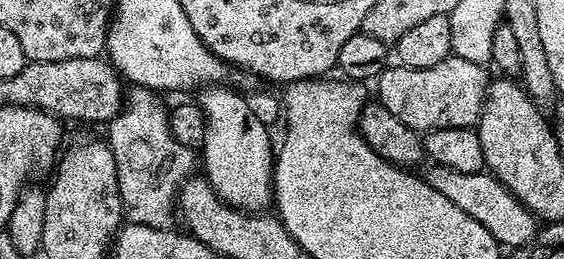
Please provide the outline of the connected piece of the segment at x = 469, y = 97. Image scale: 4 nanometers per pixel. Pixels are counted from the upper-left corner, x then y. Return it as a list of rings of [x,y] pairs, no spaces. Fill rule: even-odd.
[[[453,53],[440,61],[440,65],[431,67],[394,65],[378,76],[376,99],[384,105],[384,109],[396,113],[396,117],[400,117],[408,129],[419,133],[457,127],[477,128],[486,100],[486,70],[483,64],[466,61]]]

